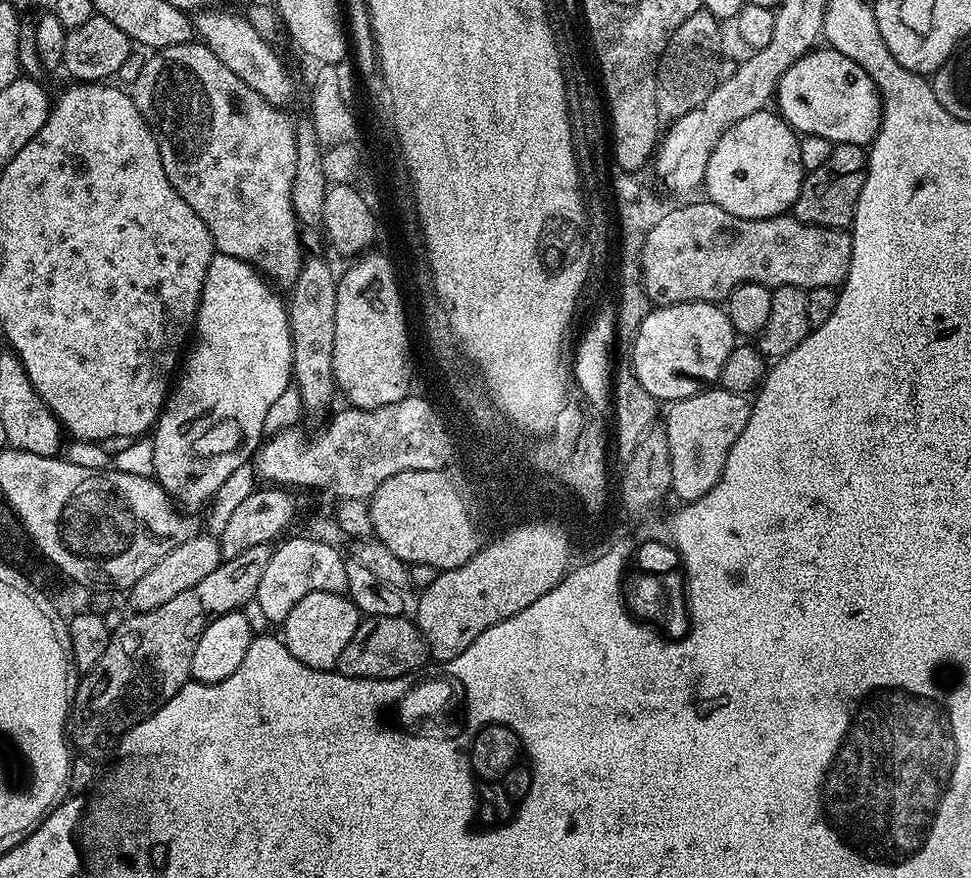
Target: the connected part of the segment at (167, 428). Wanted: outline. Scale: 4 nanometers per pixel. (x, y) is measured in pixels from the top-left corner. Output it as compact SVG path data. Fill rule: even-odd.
M216 252L213 255L196 311L192 349L190 344L182 360L182 371L175 377L174 387L169 391L151 433L151 471L155 480L181 507L206 503L255 457L265 435L264 423L266 414L270 414L270 406L274 406L293 383L288 305L285 297L279 294L253 265L230 258L230 254Z

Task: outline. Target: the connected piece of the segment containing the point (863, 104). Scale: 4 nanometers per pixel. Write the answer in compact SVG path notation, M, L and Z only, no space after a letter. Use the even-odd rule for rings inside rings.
M827 46L807 52L782 74L776 84L774 104L779 116L797 133L821 136L833 145L871 145L880 128L880 91L876 83L858 62L850 62L846 54Z

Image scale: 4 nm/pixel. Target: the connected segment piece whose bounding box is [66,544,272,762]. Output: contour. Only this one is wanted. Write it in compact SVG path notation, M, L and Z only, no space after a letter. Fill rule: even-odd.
M268 544L262 546L250 546L250 550L242 550L242 554L238 554L234 558L224 560L216 569L214 569L206 578L202 578L202 582L198 582L198 586L190 586L190 590L185 590L183 594L178 594L175 598L170 598L170 602L163 603L156 610L149 612L137 612L129 615L129 620L124 620L120 625L111 629L108 645L106 646L106 654L102 654L102 658L98 658L98 666L94 666L94 670L83 673L80 685L75 685L74 691L70 696L70 711L68 713L67 735L70 737L70 744L77 753L83 754L93 762L100 762L104 755L111 753L113 749L119 745L120 739L124 737L134 726L138 726L138 722L142 722L150 714L157 712L166 702L170 702L170 698L174 698L174 694L178 694L178 690L182 690L184 684L189 683L192 671L190 670L190 662L194 662L194 646L198 646L198 638L204 633L204 627L210 620L217 620L222 614L230 614L231 612L239 612L245 606L251 605L256 599L256 591L258 590L258 582L262 582L262 573L266 571L266 565L270 563L272 557L272 548Z

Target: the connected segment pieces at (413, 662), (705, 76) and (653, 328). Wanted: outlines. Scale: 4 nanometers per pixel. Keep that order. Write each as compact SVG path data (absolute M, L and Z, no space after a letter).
M407 615L364 616L358 630L354 630L354 638L350 638L346 650L342 650L335 671L354 678L393 680L421 671L429 663L427 660L430 660L430 649L415 619Z
M701 10L690 14L690 18L686 18L686 22L682 22L666 42L666 50L660 55L656 67L656 101L661 121L682 118L682 114L690 114L690 110L702 106L702 102L710 98L717 85L722 59L720 28L721 21L714 14Z
M719 303L656 306L642 322L637 341L634 342L634 374L642 382L642 387L659 402L690 398L719 381L722 365L737 343L734 326Z

